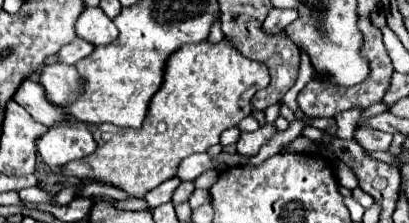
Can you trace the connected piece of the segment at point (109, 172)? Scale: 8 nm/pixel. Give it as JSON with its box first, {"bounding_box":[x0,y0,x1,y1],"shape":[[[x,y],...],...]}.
{"bounding_box":[60,39,270,199],"shape":[[[226,39],[216,45],[208,41],[184,45],[168,59],[164,83],[150,101],[144,125],[140,129],[98,125],[96,153],[66,163],[60,169],[60,183],[64,183],[64,177],[90,179],[122,189],[134,199],[144,199],[150,189],[176,175],[182,159],[216,145],[224,129],[236,127],[242,117],[250,115],[250,99],[256,91],[266,87],[266,81],[270,81],[266,67],[242,57]]]}

